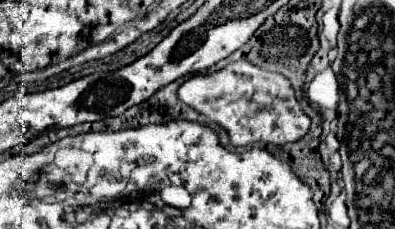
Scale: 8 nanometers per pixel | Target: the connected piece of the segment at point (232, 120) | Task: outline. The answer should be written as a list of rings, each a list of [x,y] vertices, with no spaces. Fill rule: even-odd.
[[[235,61],[211,75],[191,77],[189,81],[185,81],[179,87],[179,99],[183,103],[187,103],[189,107],[197,109],[199,113],[207,115],[209,119],[217,121],[229,133],[229,139],[233,145],[249,145],[249,143],[257,143],[257,141],[265,141],[265,143],[273,143],[273,145],[293,143],[293,141],[299,141],[309,131],[309,125],[311,125],[309,115],[303,113],[301,105],[297,103],[295,91],[291,87],[291,83],[285,79],[285,75],[263,71],[255,65],[251,65],[249,61]]]

